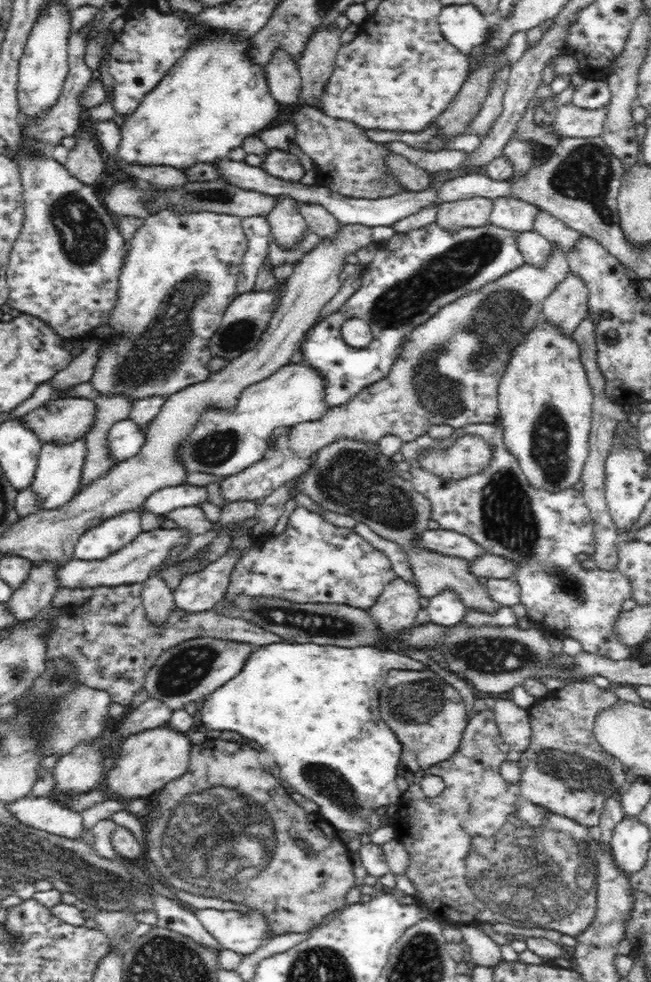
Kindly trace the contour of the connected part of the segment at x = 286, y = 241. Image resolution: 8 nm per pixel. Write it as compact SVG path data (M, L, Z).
M279 197L275 209L267 216L272 239L282 251L292 251L307 235L307 224L296 211L296 202L290 197Z

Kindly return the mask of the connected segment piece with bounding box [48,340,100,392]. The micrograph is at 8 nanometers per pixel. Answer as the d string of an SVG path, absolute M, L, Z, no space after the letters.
M90 340L81 355L76 355L70 366L60 370L48 383L54 392L88 383L96 367L96 354L100 350L98 341Z

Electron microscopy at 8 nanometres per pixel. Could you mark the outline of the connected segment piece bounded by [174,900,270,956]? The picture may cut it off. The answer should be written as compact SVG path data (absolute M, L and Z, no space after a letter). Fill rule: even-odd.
M174 902L190 911L224 949L246 956L270 940L268 922L255 910L244 914L236 910L197 909L184 902Z

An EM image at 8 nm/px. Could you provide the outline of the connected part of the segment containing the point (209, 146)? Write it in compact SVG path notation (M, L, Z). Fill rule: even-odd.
M182 14L187 18L189 26L194 28L195 35L202 37L191 42L158 86L144 95L140 106L119 120L121 143L117 153L119 160L124 160L125 164L173 166L175 169L182 169L200 162L216 162L227 158L236 147L241 147L246 136L279 123L280 104L269 92L264 67L249 60L252 38L205 26L197 20L198 14Z

